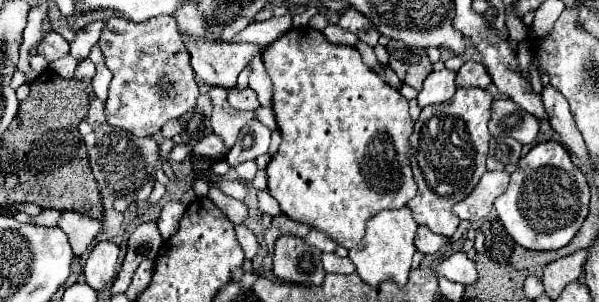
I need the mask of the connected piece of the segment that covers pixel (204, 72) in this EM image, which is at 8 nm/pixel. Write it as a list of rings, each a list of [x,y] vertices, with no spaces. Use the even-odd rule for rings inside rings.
[[[183,36],[185,48],[191,54],[191,66],[209,86],[233,88],[239,72],[247,66],[253,54],[263,52],[257,44],[233,44],[219,40],[189,40]]]

